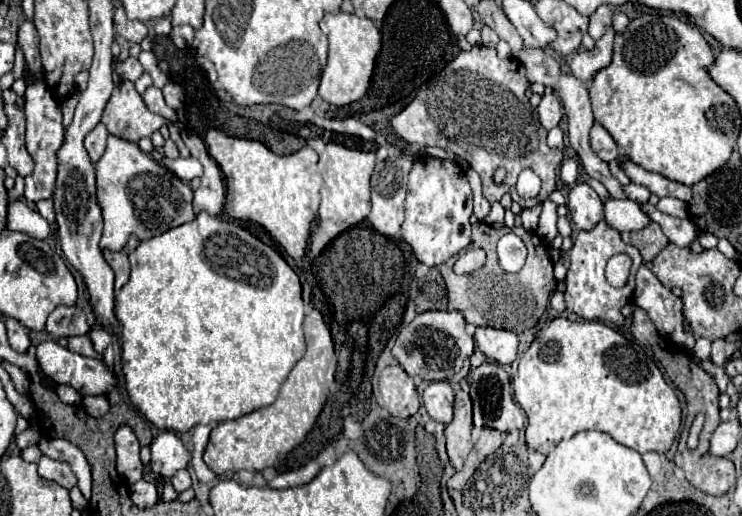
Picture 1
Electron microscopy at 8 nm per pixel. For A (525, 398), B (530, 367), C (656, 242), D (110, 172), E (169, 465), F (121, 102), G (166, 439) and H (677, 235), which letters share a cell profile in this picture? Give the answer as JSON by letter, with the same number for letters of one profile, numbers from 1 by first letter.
{"A":1,"B":1,"C":2,"D":3,"E":4,"F":5,"G":4,"H":6}

